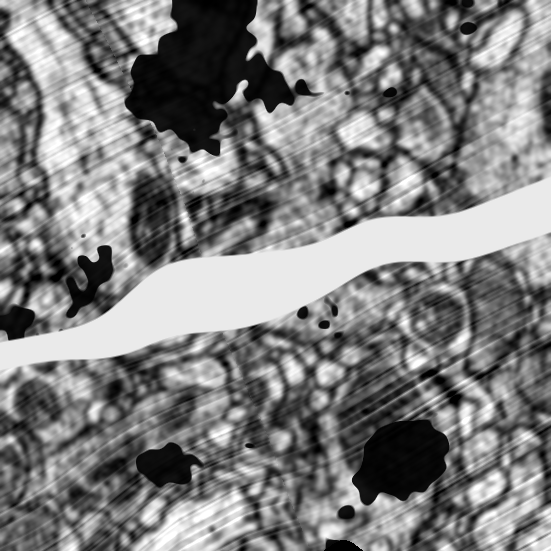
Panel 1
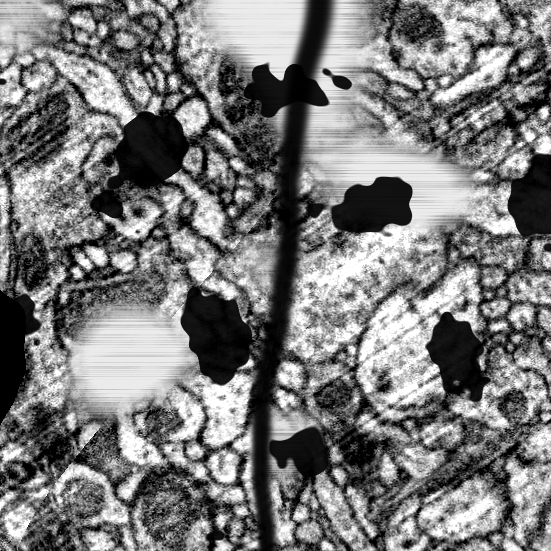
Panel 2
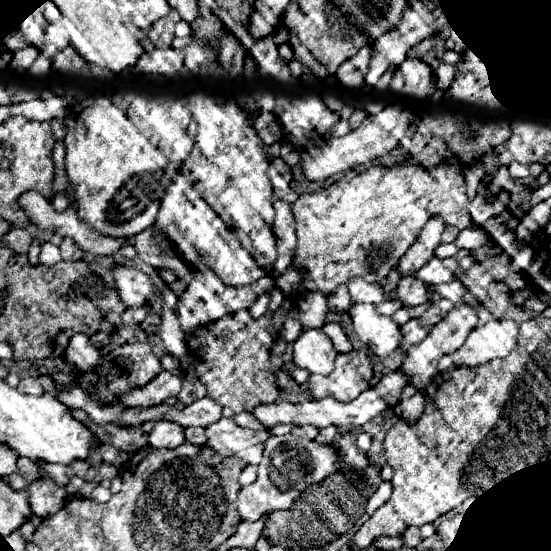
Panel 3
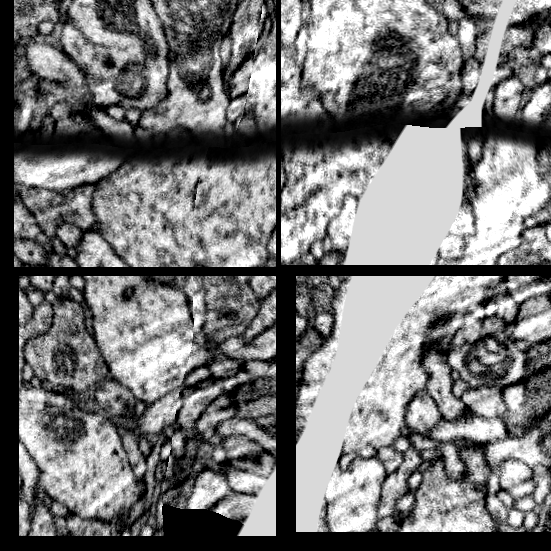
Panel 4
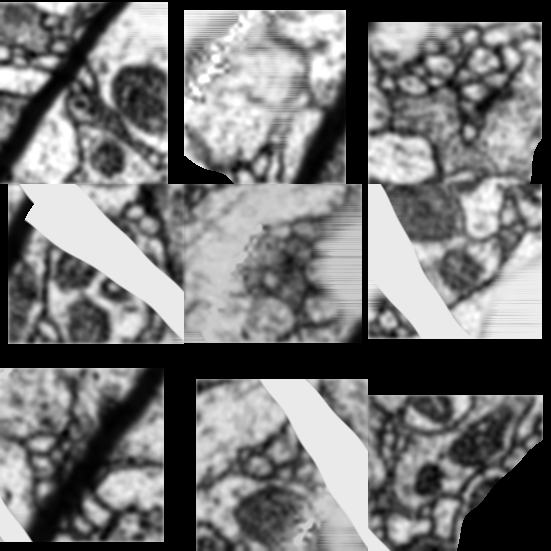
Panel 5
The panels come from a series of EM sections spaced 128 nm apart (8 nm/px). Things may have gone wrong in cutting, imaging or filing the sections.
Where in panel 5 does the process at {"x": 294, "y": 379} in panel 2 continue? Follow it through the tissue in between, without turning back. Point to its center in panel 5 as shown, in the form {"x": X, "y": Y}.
{"x": 318, "y": 308}

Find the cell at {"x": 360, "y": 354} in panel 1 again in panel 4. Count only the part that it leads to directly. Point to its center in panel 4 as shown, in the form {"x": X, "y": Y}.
{"x": 474, "y": 331}

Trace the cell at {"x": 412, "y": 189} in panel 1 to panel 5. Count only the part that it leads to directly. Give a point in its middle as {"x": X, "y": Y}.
{"x": 420, "y": 215}

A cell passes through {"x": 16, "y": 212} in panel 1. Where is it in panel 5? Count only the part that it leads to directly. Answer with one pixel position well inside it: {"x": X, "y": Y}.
{"x": 483, "y": 60}

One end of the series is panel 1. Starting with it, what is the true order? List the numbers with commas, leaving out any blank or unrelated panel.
1, 3, 2, 4, 5

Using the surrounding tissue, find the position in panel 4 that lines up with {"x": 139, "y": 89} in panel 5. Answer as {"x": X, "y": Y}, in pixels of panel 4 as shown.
{"x": 76, "y": 435}

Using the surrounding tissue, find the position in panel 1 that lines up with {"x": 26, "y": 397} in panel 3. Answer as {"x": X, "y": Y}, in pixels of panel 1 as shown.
{"x": 217, "y": 492}

